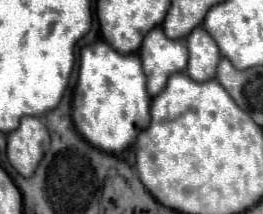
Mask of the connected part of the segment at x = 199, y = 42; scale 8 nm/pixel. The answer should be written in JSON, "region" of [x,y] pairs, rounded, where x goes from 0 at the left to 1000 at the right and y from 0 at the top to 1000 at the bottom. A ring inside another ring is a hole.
{"region":[[[738,131],[722,168],[707,178],[707,215],[722,234],[722,280],[715,280],[715,355],[745,383],[783,383],[821,355],[821,308],[837,290],[837,234],[814,206],[806,168],[768,131]]]}

